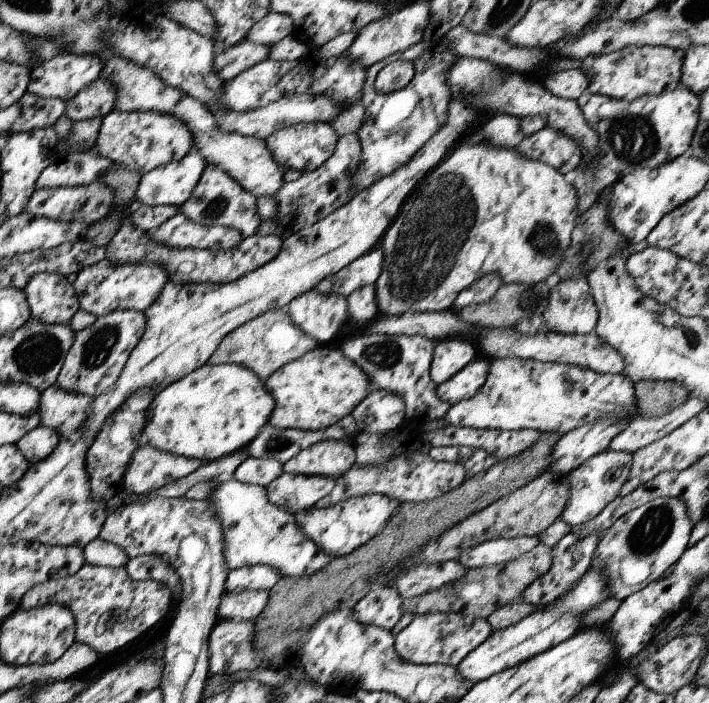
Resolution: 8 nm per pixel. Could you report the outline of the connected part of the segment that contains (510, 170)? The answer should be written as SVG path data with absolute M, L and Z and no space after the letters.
M465 136L450 154L414 187L408 194L407 199L401 204L400 212L388 227L388 230L381 239L380 248L384 255L382 272L375 282L375 297L380 316L400 316L408 311L413 313L439 313L453 311L453 302L465 288L468 288L474 281L487 274L497 274L502 279L503 284L520 283L533 285L545 281L548 277L554 276L557 268L561 264L567 248L571 242L577 238L576 222L579 216L578 195L576 187L570 182L569 177L563 175L553 166L544 161L527 159L515 151L515 148L503 149L488 143L478 143L475 145Z

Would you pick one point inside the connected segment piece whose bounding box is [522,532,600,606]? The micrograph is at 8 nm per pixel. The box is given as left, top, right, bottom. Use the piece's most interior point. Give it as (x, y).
(572, 555)

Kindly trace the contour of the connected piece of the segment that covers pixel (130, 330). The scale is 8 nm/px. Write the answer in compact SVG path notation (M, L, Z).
M120 309L97 317L91 327L75 331L72 346L65 356L56 384L63 391L82 393L94 398L109 391L116 384L145 328L146 317L140 311Z

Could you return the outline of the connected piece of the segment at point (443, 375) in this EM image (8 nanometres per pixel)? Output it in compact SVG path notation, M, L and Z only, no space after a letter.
M446 338L433 350L430 376L437 384L445 383L460 372L476 356L477 346L466 338Z

